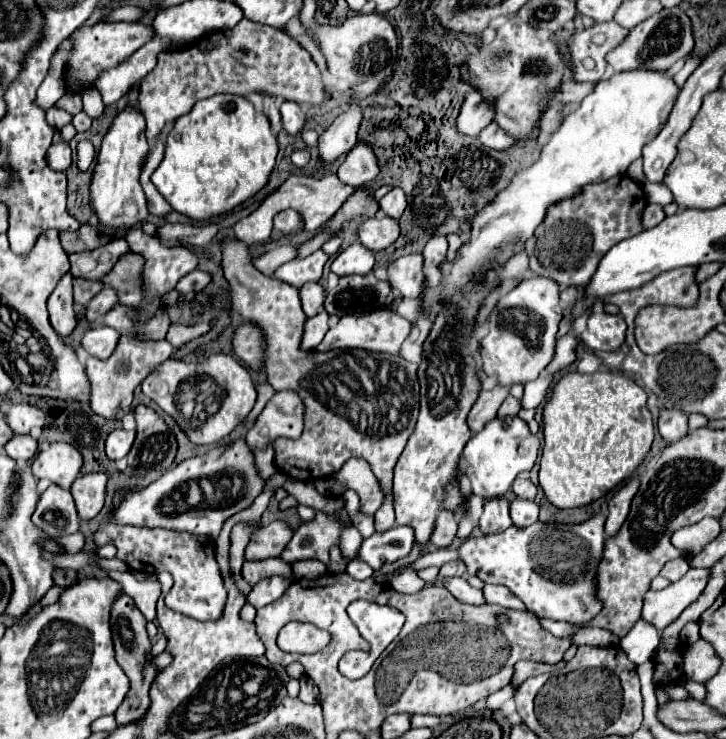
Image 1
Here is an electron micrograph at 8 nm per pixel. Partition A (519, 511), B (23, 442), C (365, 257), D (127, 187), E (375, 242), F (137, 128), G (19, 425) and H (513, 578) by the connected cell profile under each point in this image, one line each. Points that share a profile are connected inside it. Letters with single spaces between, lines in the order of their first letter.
A
B
C
D F
E
G
H

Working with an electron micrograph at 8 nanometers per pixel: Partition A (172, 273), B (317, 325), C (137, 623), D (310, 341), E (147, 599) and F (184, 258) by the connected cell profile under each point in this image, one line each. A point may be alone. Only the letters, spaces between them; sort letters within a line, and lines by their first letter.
A F
B D
C
E

